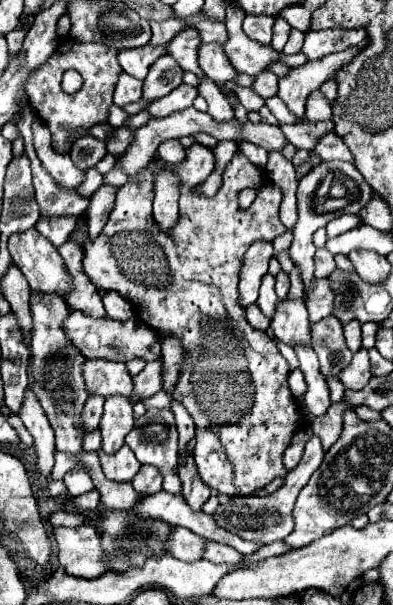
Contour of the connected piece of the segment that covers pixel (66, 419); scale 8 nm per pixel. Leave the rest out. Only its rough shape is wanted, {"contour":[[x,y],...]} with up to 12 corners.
{"contour":[[32,293],[30,377],[56,449],[82,453],[86,357],[56,295]]}

